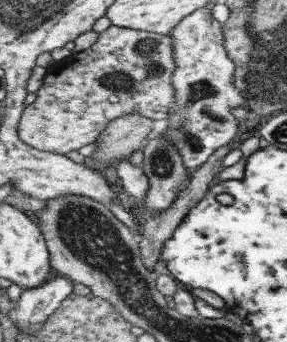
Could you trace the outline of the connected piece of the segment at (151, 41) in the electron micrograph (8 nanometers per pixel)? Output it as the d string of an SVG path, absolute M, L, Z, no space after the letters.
M111 25L100 33L100 38L93 47L82 52L73 51L68 58L56 62L48 70L44 86L38 91L37 100L26 108L20 126L20 135L25 143L41 151L60 155L78 152L87 145L97 143L103 132L117 119L140 113L163 123L178 106L178 91L174 84L178 55L170 35Z

